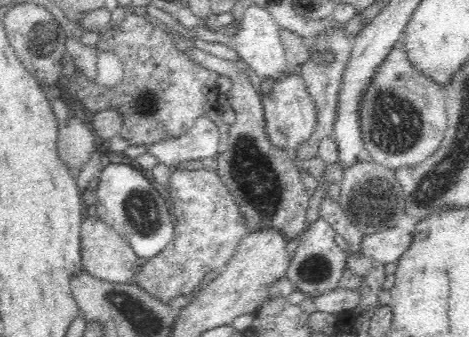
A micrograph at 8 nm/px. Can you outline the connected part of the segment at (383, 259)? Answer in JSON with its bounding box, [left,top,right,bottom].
[360,227,412,264]

